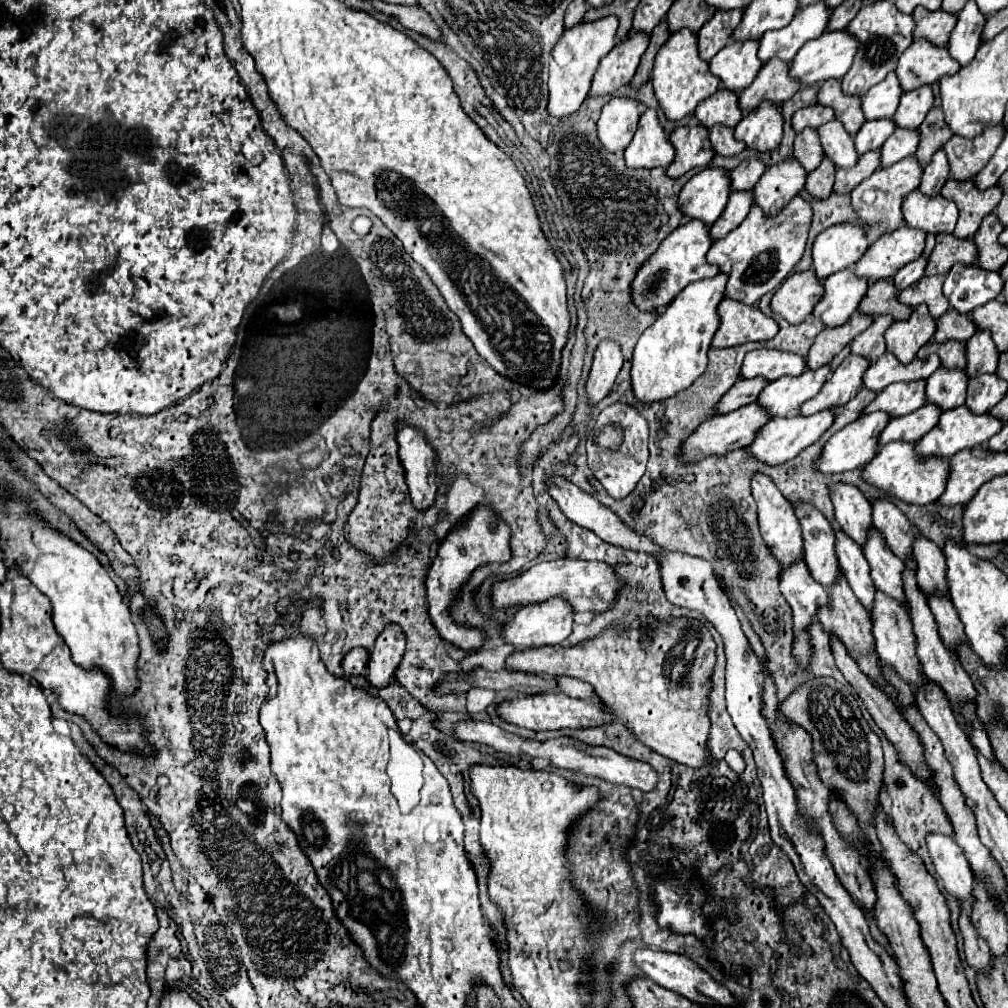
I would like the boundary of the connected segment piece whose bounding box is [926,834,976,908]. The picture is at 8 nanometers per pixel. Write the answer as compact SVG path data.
M930 834L928 850L936 866L936 874L942 878L944 888L964 908L972 908L974 898L974 872L962 852L962 848L944 834Z

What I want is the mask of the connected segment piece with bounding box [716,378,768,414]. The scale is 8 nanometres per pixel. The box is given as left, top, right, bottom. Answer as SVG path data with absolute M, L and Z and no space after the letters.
M750 378L750 380L738 380L724 396L722 400L716 404L716 412L718 414L728 414L732 410L738 410L746 404L752 404L754 398L758 398L762 386L766 386L768 382L762 382L762 378Z

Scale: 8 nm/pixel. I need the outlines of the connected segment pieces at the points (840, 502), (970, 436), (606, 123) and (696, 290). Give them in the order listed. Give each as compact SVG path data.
M834 484L834 510L840 530L852 538L858 546L864 546L868 532L872 530L872 504L862 496L862 492L848 484Z
M960 406L960 408L954 408L954 410L942 412L938 424L916 444L916 454L922 456L922 458L950 458L954 452L960 452L960 450L966 450L966 448L974 448L978 444L984 444L1002 426L1004 426L1004 422L994 420L988 414L974 416L974 414L970 414L970 410L966 406Z
M612 96L610 102L602 108L598 120L598 140L608 152L618 152L618 150L624 152L636 132L638 118L640 118L638 100Z
M716 274L710 280L702 280L696 282L694 286L686 286L686 290L682 290L682 294L678 294L678 298L674 298L674 302L656 318L656 322L652 326L648 326L644 330L644 334L640 336L636 348L634 348L634 358L632 358L632 392L634 398L642 404L652 404L652 402L662 402L670 396L676 396L678 392L686 390L690 384L696 382L696 378L700 378L708 366L708 350L710 350L710 340L714 336L714 330L718 328L718 314L716 308L722 300L722 290L726 286L726 276L724 274Z

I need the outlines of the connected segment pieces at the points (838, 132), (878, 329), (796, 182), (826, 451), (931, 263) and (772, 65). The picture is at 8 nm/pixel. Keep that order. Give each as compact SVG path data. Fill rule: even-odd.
M838 120L820 126L818 136L820 136L824 156L832 160L836 168L852 168L856 164L858 154L854 150L854 140L850 134L846 134L844 126Z
M874 318L872 326L864 330L862 336L854 338L850 348L852 348L852 354L856 356L864 356L868 358L870 364L874 364L884 352L886 352L886 342L884 342L884 330L892 324L894 320L892 318Z
M796 160L770 166L754 186L754 204L775 216L804 188L804 182L806 170Z
M872 412L872 414L858 418L856 422L848 424L848 426L844 426L840 432L832 434L830 440L824 444L820 456L814 460L814 464L812 464L814 470L818 470L822 474L842 474L846 470L862 468L862 462L870 462L870 458L874 458L874 454L878 450L878 434L884 430L888 420L890 420L888 414Z
M938 234L936 246L926 264L926 276L946 274L954 264L974 264L976 246L972 240L960 240L952 234Z
M768 62L760 68L754 82L740 92L740 110L744 114L754 112L762 102L772 102L782 106L800 90L798 82L788 76L788 64L784 62Z

